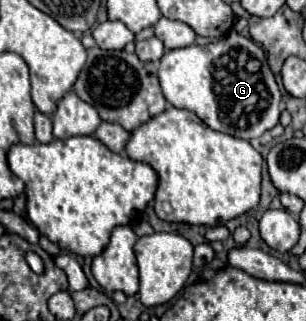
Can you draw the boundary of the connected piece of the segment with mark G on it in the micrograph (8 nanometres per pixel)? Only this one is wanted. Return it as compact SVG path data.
M231 30L231 38L223 38L223 44L193 44L177 50L167 50L159 62L159 84L163 88L163 96L175 108L195 112L209 128L217 132L225 132L235 138L251 140L271 130L279 122L279 86L275 82L273 72L267 66L265 52L251 38L241 36Z

